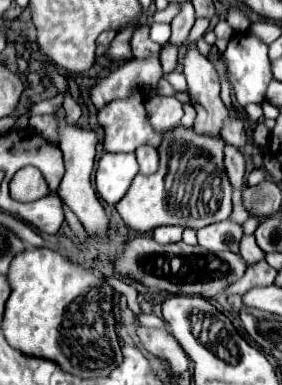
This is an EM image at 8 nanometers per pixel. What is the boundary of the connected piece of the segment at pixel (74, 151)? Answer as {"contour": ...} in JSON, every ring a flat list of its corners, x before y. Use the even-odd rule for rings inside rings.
{"contour":[[63,113,59,115,59,149,63,151,63,159,65,159,65,177,59,185,59,195,61,199,71,207,71,211,79,217,79,221,83,223,83,227,91,233,91,235,99,235,105,237,105,231,109,227,109,219,103,211,103,207,99,205,99,199,91,187,91,171,93,171,93,159,95,159,95,147,97,147,97,133,89,131,89,129,79,129,77,125,71,127,65,121]]}

